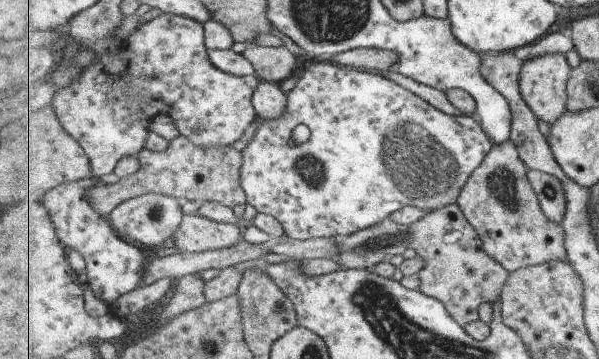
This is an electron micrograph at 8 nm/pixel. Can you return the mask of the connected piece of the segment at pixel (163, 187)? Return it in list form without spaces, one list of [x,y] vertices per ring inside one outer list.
[[[180,134],[170,142],[170,147],[163,153],[145,148],[138,157],[141,167],[132,177],[119,179],[117,183],[89,192],[90,205],[103,218],[108,219],[120,203],[151,192],[173,196],[179,201],[214,201],[230,208],[246,205],[246,193],[241,183],[242,152],[234,147],[206,149]]]

